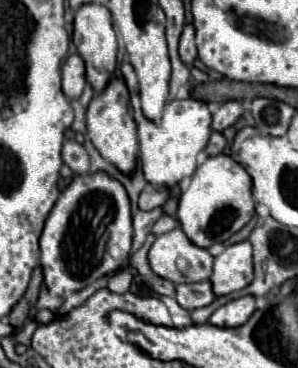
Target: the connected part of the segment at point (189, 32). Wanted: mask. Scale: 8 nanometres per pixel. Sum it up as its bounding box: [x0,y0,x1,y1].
[179,23,197,65]

